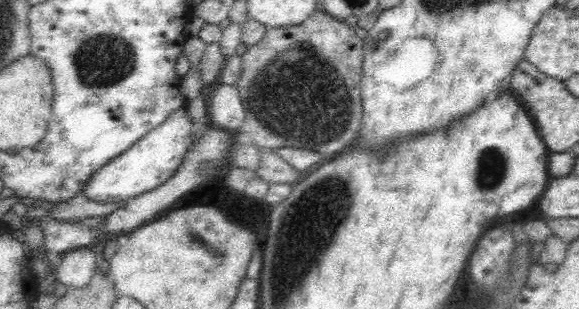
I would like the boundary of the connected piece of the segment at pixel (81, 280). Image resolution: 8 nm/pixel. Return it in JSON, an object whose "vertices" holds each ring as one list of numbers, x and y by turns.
{"vertices":[[90,248,69,250,61,256,58,264,57,278,67,286,87,286,96,270,95,253]]}

